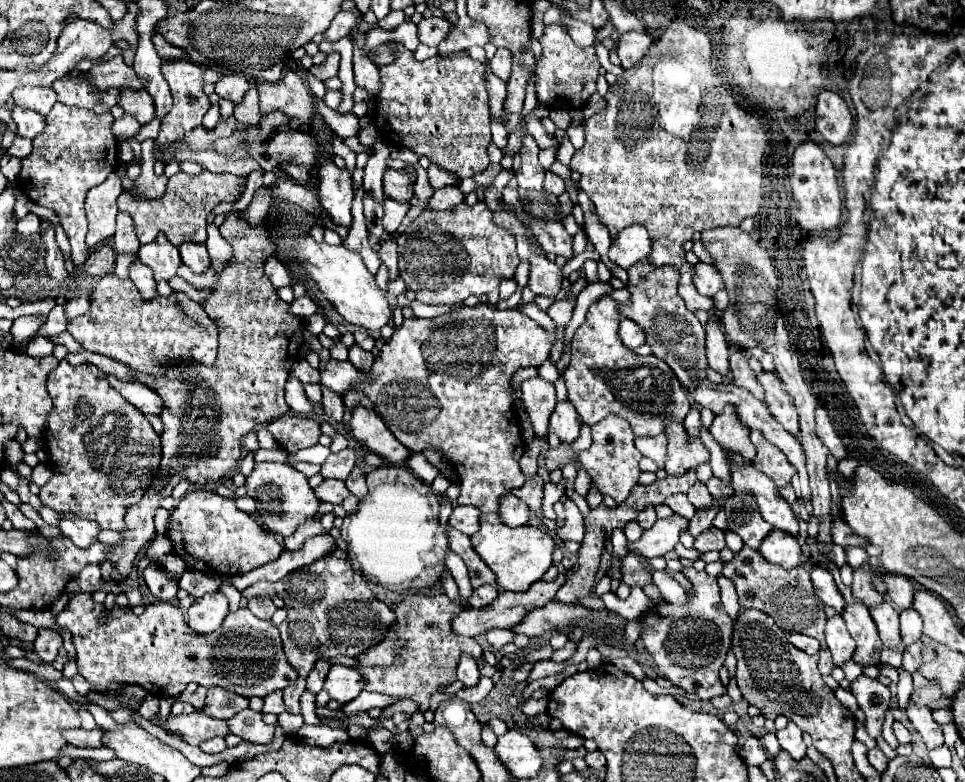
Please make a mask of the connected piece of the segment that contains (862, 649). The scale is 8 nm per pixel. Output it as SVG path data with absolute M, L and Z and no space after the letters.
M862 602L846 604L840 616L844 618L848 632L856 642L854 662L860 666L878 666L882 640L878 636L876 624L874 624L868 608Z

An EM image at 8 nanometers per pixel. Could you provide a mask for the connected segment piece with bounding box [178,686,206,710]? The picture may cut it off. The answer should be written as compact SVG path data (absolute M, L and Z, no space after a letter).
M200 686L194 694L180 694L178 696L180 700L184 700L184 702L190 702L196 710L204 710L204 700L206 700L206 688L204 686Z

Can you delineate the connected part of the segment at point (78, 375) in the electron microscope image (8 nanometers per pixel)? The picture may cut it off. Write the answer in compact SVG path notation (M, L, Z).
M63 359L46 380L46 390L52 400L52 410L48 412L46 430L44 430L44 450L46 450L46 464L52 468L52 478L46 486L40 488L40 500L44 506L56 512L72 512L76 516L96 520L102 530L110 528L120 532L126 508L136 504L150 480L158 472L160 464L160 436L154 432L146 416L128 404L114 388L108 384L108 378L102 370L92 364L72 366Z

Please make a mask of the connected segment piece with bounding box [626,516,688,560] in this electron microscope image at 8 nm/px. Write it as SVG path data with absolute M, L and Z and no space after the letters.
M680 516L656 520L656 524L650 530L644 530L638 542L628 542L626 548L628 552L638 552L644 558L652 560L656 556L664 556L666 552L674 550L680 532L686 528L688 528L688 520L682 520Z

